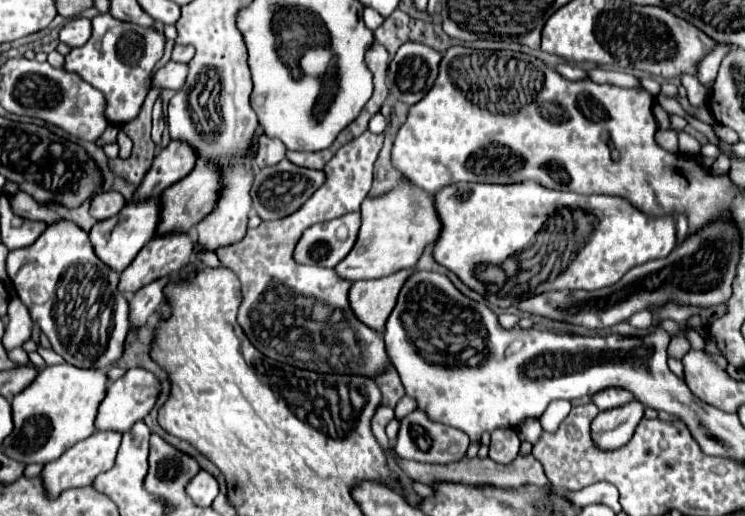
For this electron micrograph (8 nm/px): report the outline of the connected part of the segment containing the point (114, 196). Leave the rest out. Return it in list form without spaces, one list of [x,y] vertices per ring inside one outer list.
[[[112,189],[110,191],[100,191],[90,201],[90,215],[96,221],[102,221],[102,219],[114,217],[124,205],[126,205],[126,199],[124,199],[122,193],[112,191]]]

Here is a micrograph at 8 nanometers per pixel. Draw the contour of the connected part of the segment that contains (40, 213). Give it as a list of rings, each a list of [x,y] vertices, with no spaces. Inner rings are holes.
[[[18,191],[16,195],[10,195],[10,197],[8,197],[8,201],[10,201],[12,211],[14,211],[16,215],[24,217],[24,219],[32,219],[32,221],[46,221],[48,225],[60,219],[60,215],[56,215],[54,211],[50,211],[46,205],[42,205],[42,203],[34,201],[28,193]]]

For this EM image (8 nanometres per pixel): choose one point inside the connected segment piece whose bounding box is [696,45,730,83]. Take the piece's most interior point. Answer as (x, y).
(710, 65)

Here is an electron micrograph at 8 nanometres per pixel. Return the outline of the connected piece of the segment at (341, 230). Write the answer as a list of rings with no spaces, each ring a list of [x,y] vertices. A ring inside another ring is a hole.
[[[348,213],[328,223],[318,223],[300,237],[294,249],[294,261],[302,265],[336,267],[354,247],[358,229],[360,213]]]

